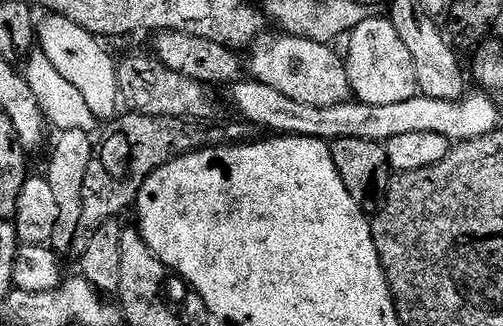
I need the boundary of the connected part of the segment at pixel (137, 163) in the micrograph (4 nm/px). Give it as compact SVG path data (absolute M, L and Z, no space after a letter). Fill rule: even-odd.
M127 112L117 116L107 127L108 131L100 145L95 148L90 166L82 181L82 217L78 221L78 233L72 242L71 254L82 256L89 248L90 241L102 225L113 222L119 211L135 204L138 193L150 173L180 155L199 151L207 146L221 146L228 142L235 145L249 142L256 131L246 121L235 121L226 129L210 129L209 124L174 117L152 117L149 114ZM227 138L227 139L226 139Z

